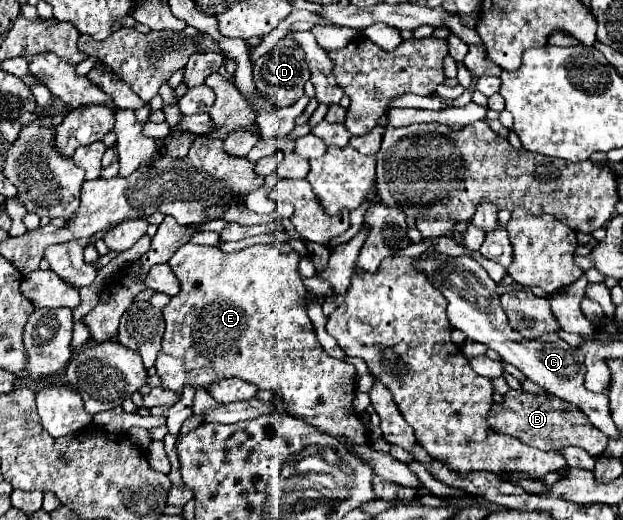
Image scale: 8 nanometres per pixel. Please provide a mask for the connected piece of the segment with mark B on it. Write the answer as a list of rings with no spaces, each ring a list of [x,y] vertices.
[[[509,389],[505,393],[503,405],[491,407],[491,411],[487,415],[487,423],[495,431],[513,435],[513,437],[521,439],[523,443],[529,443],[541,451],[555,451],[557,447],[579,445],[591,457],[595,457],[595,455],[601,455],[603,447],[607,445],[607,435],[601,433],[597,427],[593,427],[591,421],[587,419],[587,415],[583,415],[579,409],[563,403],[557,397],[551,397],[551,399],[533,397],[531,393],[527,393],[523,389],[519,389],[519,391]]]

